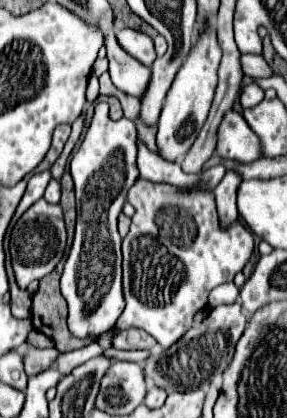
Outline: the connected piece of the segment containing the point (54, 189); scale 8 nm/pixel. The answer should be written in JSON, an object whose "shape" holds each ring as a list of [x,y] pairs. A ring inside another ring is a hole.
{"shape":[[[51,179],[49,185],[47,185],[47,189],[45,189],[45,195],[43,195],[43,197],[45,197],[49,203],[59,203],[59,195],[61,195],[61,185],[59,185],[59,181]]]}

